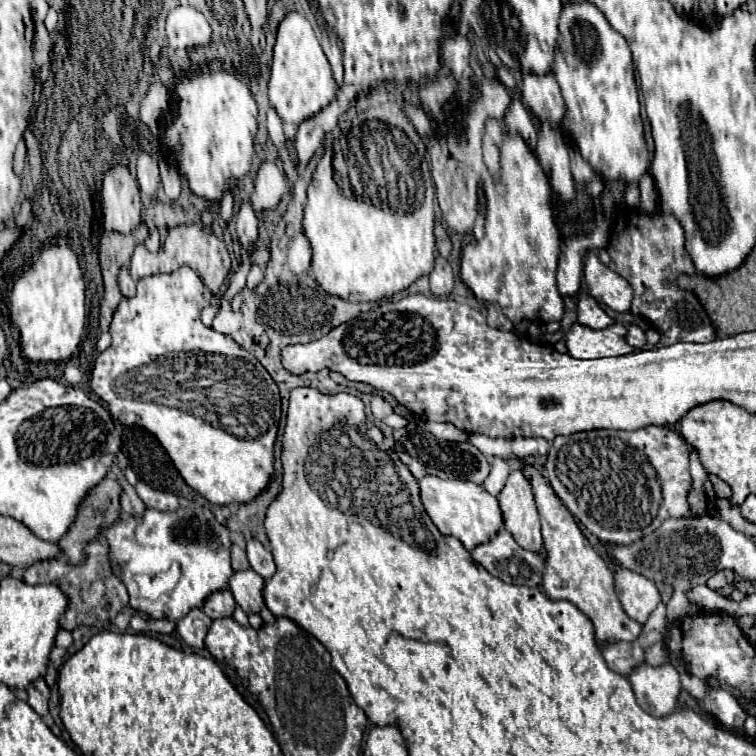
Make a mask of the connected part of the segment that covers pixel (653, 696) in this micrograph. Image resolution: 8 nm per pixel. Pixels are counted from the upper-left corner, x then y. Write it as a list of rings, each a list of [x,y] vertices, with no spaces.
[[[647,662],[633,668],[627,676],[639,706],[653,716],[667,716],[675,710],[681,692],[677,670],[665,662],[661,666],[649,666]]]

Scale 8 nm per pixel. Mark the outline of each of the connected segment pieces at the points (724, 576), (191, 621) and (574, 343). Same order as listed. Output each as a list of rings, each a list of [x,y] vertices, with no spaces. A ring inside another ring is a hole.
[[[721,570],[721,572],[717,572],[715,576],[711,576],[709,580],[707,580],[707,586],[711,588],[711,590],[723,590],[725,586],[729,586],[729,584],[733,584],[733,580],[735,580],[735,572],[731,572],[731,570]]]
[[[191,608],[189,614],[177,622],[177,634],[193,648],[197,650],[203,650],[205,644],[203,644],[203,638],[207,634],[207,630],[211,628],[211,618],[207,618],[203,614],[203,610],[199,608]]]
[[[573,324],[565,336],[565,344],[573,358],[623,356],[633,350],[625,342],[625,334],[627,328],[621,324],[611,324],[603,330],[591,330],[583,324]]]

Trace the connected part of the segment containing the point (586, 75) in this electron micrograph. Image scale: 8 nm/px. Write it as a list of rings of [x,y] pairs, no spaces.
[[[567,4],[563,6],[561,20],[559,20],[559,46],[555,54],[555,78],[561,89],[564,102],[567,106],[567,116],[563,122],[563,131],[581,150],[586,160],[586,152],[593,152],[593,160],[589,164],[601,172],[605,180],[623,180],[625,184],[635,184],[649,166],[649,156],[643,138],[643,124],[639,116],[639,98],[637,86],[633,76],[633,60],[631,50],[625,38],[615,32],[605,16],[593,4]]]

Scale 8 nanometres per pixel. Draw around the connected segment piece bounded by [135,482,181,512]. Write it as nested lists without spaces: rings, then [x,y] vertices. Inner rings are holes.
[[[137,482],[135,486],[139,498],[145,502],[147,508],[155,508],[155,510],[161,510],[161,512],[169,512],[169,510],[179,510],[181,504],[179,504],[179,498],[171,492],[161,492],[161,490],[153,490],[151,486],[143,484],[143,482]]]

